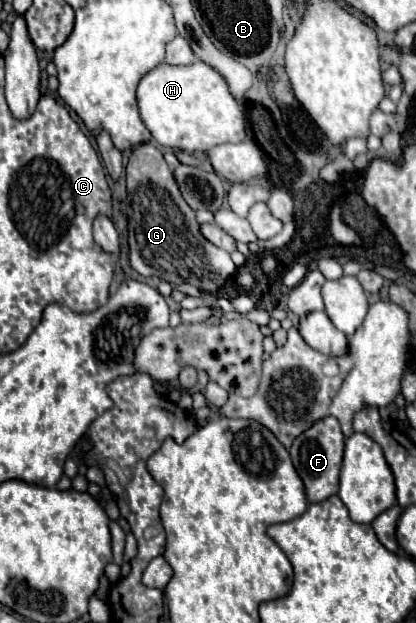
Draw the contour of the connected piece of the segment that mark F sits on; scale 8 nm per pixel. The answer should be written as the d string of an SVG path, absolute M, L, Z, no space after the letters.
M334 417L318 419L310 429L300 433L292 447L290 455L294 461L294 467L304 481L306 497L310 503L318 503L322 499L328 499L330 495L338 493L338 475L342 467L342 455L344 455L344 435L340 431L340 423Z

